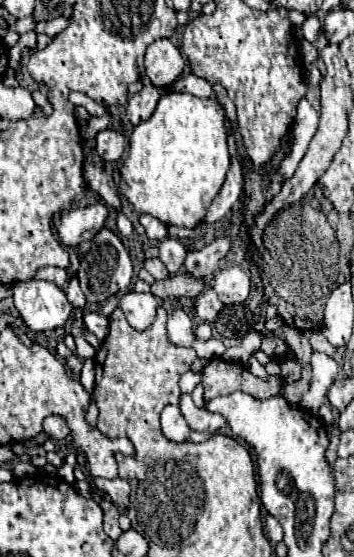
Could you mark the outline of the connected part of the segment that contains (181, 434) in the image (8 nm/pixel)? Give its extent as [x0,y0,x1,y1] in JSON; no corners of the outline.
[161,406,189,442]

